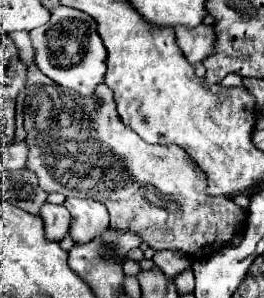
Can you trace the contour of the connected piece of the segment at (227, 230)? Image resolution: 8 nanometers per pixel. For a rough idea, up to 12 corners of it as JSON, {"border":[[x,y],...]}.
{"border":[[28,66],[26,166],[112,228],[204,258],[248,212],[114,96]]}

